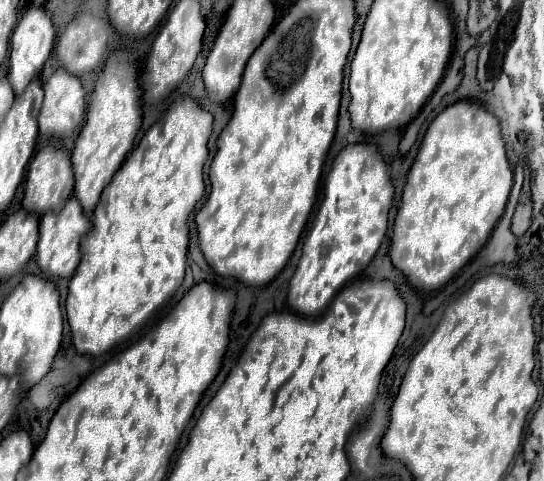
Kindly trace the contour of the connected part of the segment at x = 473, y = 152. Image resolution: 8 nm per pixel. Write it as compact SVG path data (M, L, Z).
M457 101L443 109L427 127L415 165L411 165L407 175L391 237L393 265L403 271L411 285L421 291L435 291L443 287L485 245L493 227L503 215L511 185L513 171L505 155L505 141L501 137L497 117L491 115L483 105L471 101Z

